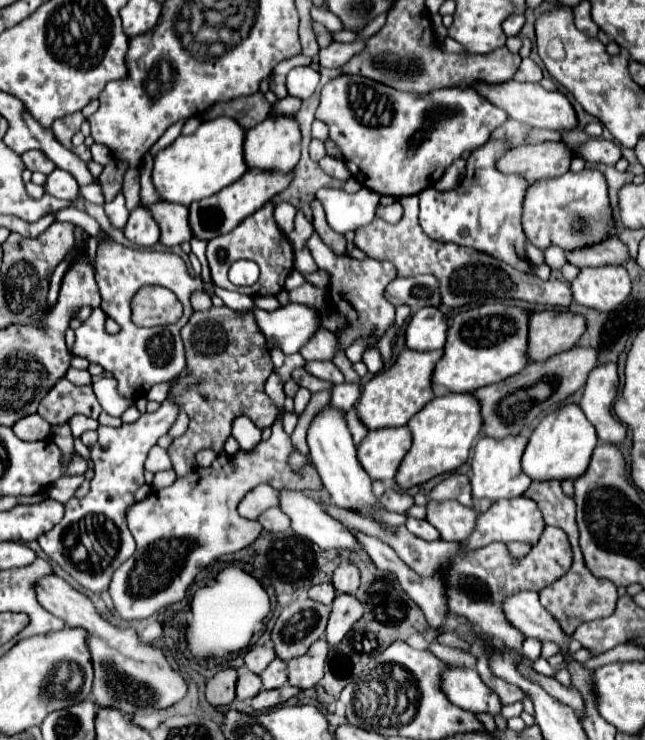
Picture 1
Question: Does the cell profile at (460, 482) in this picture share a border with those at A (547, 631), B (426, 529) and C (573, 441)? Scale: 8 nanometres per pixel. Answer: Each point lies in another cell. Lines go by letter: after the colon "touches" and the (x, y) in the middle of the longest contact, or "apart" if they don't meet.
A: apart
B: apart
C: apart

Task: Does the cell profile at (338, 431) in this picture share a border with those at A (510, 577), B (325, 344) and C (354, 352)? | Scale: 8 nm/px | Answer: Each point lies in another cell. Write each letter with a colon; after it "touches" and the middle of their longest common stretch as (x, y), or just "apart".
A: touches (349, 509)
B: apart
C: apart

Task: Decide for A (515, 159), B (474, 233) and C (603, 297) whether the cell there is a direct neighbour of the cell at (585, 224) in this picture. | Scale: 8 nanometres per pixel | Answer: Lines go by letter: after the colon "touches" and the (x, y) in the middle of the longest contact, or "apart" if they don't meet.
A: touches (548, 178)
B: touches (521, 213)
C: apart

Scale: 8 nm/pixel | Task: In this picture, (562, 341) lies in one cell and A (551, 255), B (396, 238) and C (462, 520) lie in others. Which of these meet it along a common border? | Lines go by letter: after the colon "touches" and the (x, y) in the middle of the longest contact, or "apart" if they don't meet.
A: apart
B: touches (554, 308)
C: apart

